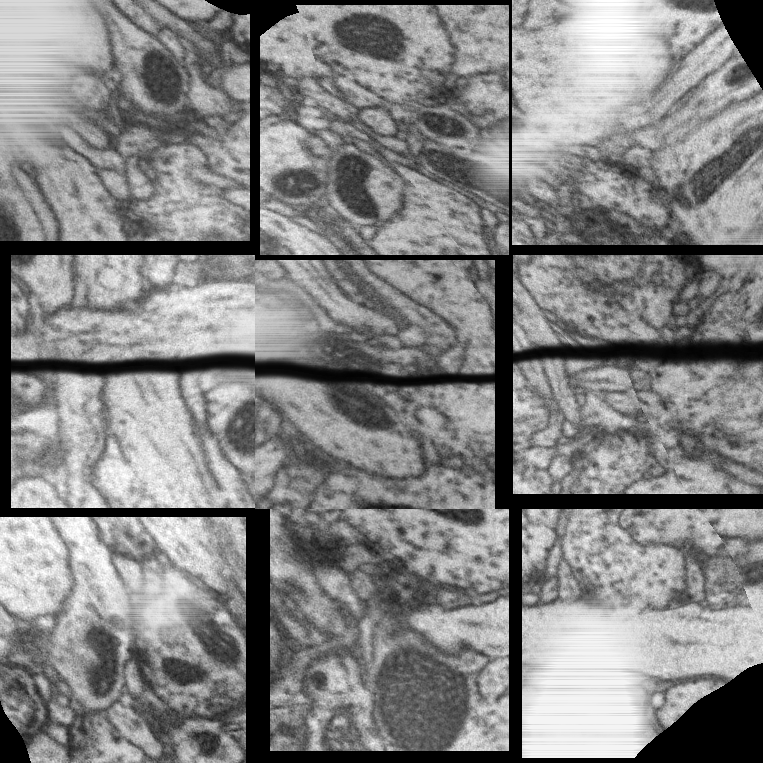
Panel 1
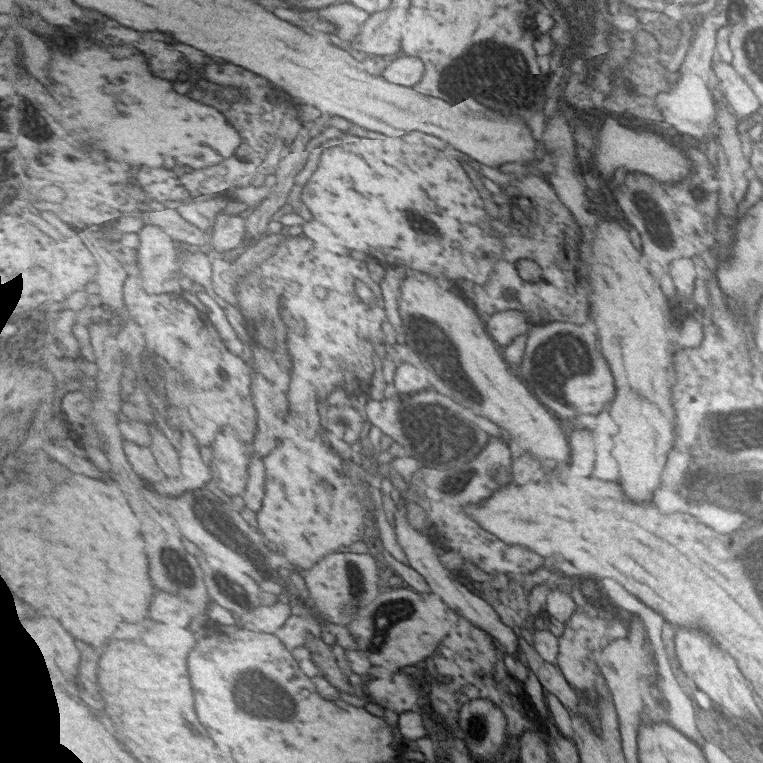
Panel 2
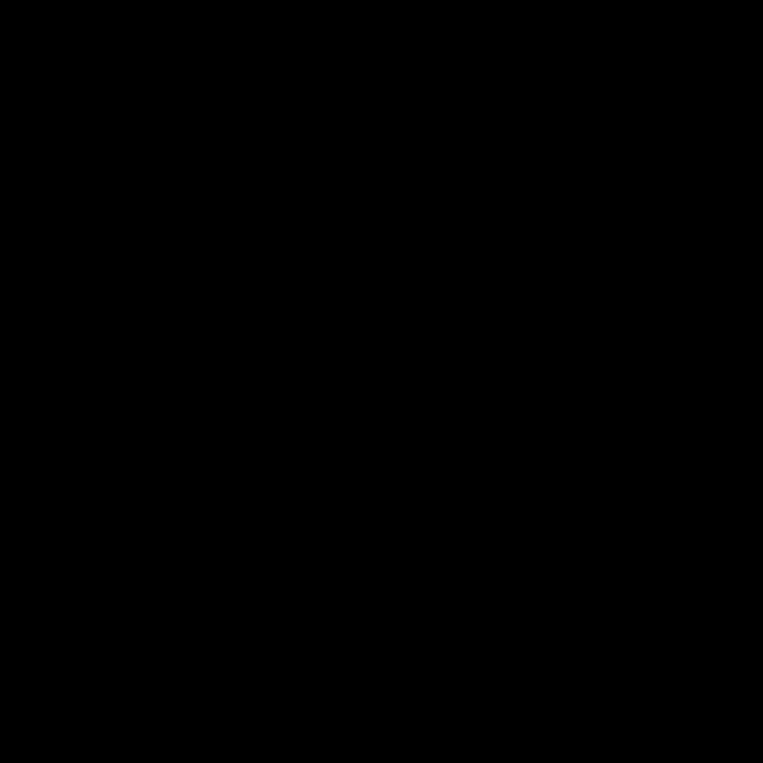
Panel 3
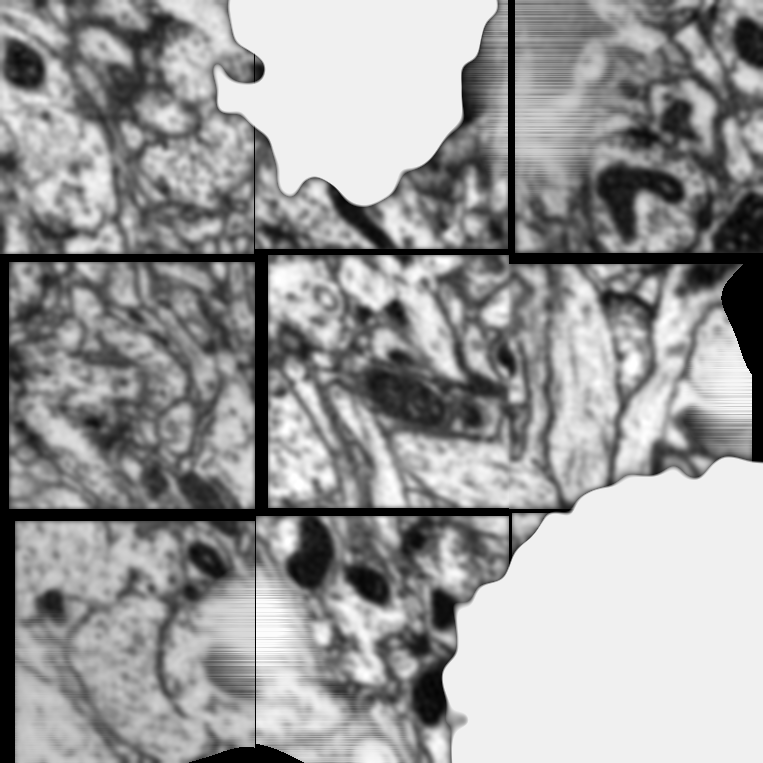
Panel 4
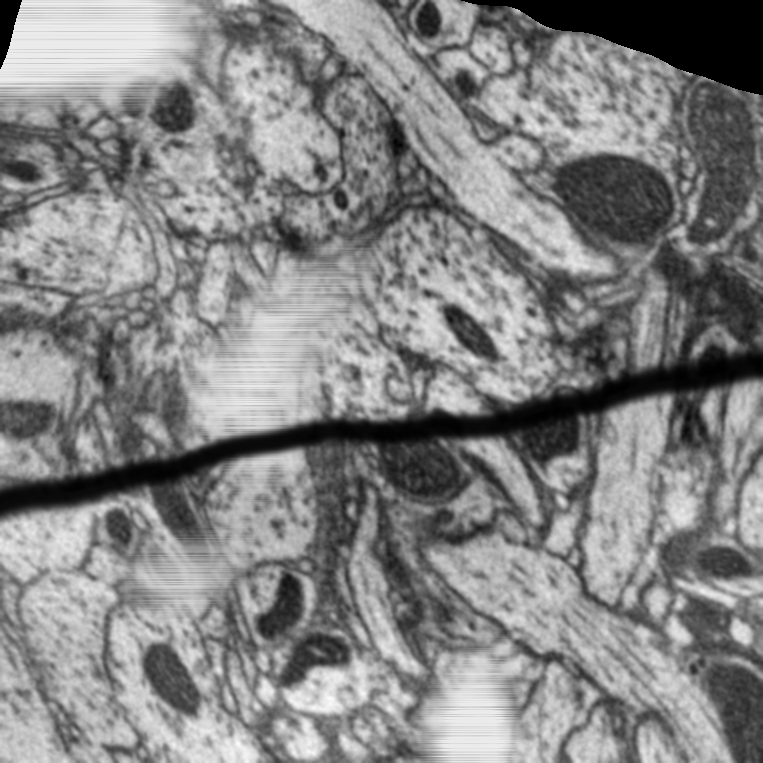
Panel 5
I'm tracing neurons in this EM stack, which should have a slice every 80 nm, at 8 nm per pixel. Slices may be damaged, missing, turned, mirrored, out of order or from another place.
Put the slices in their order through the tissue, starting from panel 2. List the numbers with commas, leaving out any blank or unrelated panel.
2, 5, 1, 4

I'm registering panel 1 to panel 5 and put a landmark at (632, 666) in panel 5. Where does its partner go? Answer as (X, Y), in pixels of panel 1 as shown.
(65, 346)

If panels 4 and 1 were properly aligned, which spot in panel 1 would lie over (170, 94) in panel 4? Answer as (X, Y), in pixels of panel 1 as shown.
(657, 532)

